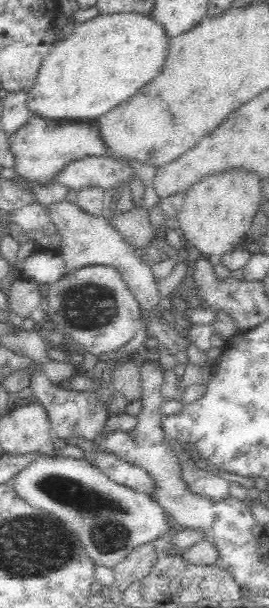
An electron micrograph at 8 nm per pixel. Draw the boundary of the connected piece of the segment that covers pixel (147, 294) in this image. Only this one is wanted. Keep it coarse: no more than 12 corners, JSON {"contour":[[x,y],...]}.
{"contour":[[66,198],[42,206],[66,274],[112,266],[144,311],[161,297],[136,247],[105,215]]}

